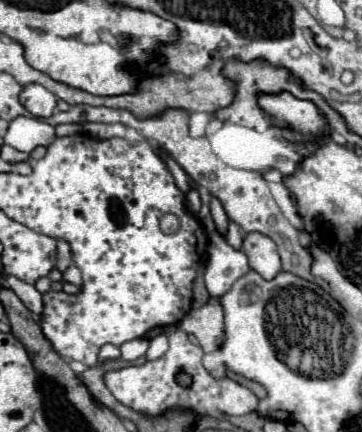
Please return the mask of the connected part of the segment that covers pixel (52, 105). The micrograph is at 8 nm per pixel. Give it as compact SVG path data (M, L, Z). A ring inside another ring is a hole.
M32 83L32 85L26 85L20 93L20 103L34 115L34 117L40 117L40 119L46 119L54 113L56 109L56 97L42 85L38 83Z

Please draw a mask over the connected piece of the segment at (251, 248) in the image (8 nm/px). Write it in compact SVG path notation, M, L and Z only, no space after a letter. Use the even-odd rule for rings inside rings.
M248 233L244 237L242 251L248 257L250 267L260 273L264 279L274 279L278 275L280 267L280 255L274 245L274 241L262 233Z

